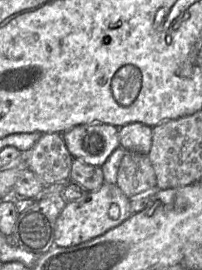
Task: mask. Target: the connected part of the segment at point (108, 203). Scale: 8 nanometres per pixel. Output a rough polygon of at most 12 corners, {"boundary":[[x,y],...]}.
{"boundary":[[117,184],[66,203],[54,246],[94,239],[132,214]]}

